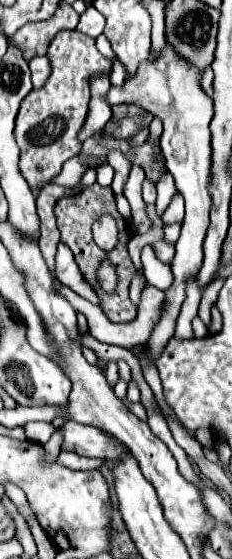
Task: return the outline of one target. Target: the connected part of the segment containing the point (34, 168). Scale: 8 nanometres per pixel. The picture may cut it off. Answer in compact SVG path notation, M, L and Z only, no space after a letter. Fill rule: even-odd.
M58 32L48 48L48 58L52 64L52 74L44 88L32 90L26 100L22 100L18 118L16 118L16 142L20 146L20 172L36 188L42 182L50 182L60 174L62 164L80 152L78 132L82 130L88 116L90 102L90 78L102 70L112 70L112 62L104 58L94 38L74 32Z

